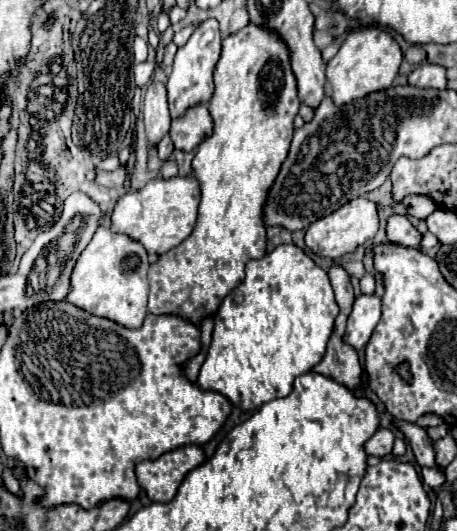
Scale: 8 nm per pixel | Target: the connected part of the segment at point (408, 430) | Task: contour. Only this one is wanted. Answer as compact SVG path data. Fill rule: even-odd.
M396 420L392 422L406 438L408 442L412 444L412 450L414 450L414 456L416 456L416 462L420 466L430 466L430 468L438 468L438 464L434 462L434 448L432 448L432 440L428 438L426 430L420 428L418 424L410 424L410 422L404 422L404 420Z

